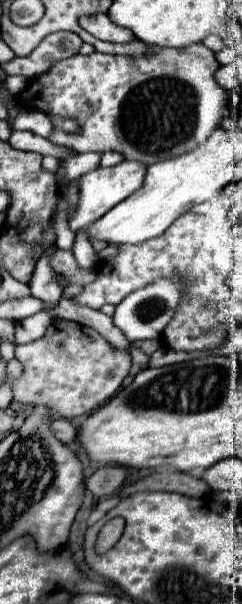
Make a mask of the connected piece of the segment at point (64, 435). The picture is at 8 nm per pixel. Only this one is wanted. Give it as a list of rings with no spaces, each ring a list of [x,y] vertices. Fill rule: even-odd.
[[[63,418],[55,420],[51,424],[51,430],[63,444],[73,444],[77,440],[77,428],[69,420],[63,420]]]

